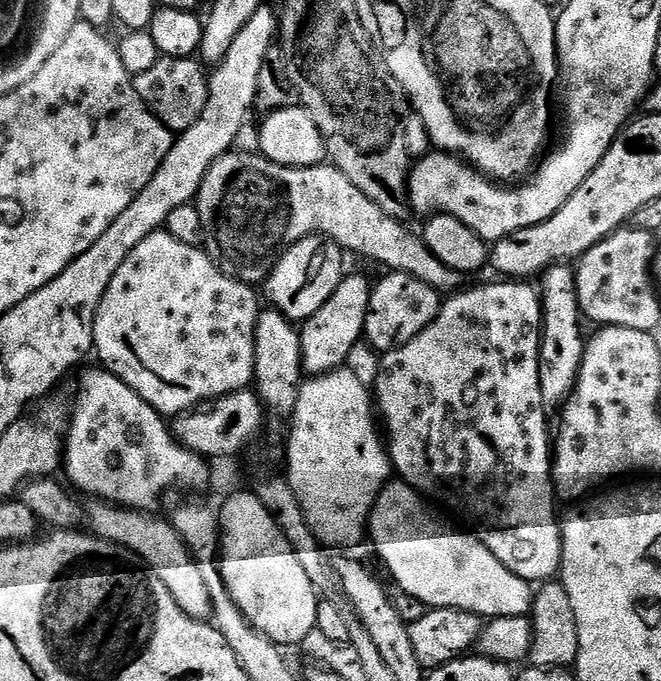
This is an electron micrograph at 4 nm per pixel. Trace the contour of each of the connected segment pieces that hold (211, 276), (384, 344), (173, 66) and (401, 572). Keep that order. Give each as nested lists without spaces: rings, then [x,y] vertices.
[[[167,230],[150,234],[134,250],[130,250],[130,258],[118,266],[118,274],[114,274],[114,282],[106,290],[102,302],[98,306],[98,314],[94,322],[92,342],[95,355],[100,355],[99,363],[106,366],[107,371],[113,372],[119,380],[125,380],[135,392],[140,395],[150,407],[168,418],[176,418],[185,412],[200,407],[205,402],[219,400],[220,397],[231,392],[243,392],[256,378],[256,327],[262,311],[260,300],[256,297],[257,289],[251,284],[243,284],[223,272],[212,259],[208,257],[203,247],[178,242]]]
[[[388,272],[380,281],[375,281],[372,289],[370,306],[364,323],[363,339],[380,354],[402,348],[419,332],[426,330],[430,322],[436,320],[436,315],[440,313],[441,303],[441,293],[426,286],[426,282],[410,274]]]
[[[161,56],[150,70],[134,77],[138,98],[153,112],[162,123],[179,134],[190,130],[194,122],[198,122],[198,114],[202,112],[208,97],[208,77],[205,65],[199,59],[187,56],[186,58],[170,58]]]
[[[389,482],[372,508],[370,540],[372,536],[376,552],[396,579],[399,591],[418,598],[429,608],[470,610],[485,618],[528,616],[534,599],[533,585],[502,566],[471,531],[447,524],[432,512],[431,506],[409,484]]]

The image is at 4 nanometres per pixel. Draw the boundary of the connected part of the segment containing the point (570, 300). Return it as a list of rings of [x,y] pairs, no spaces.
[[[561,262],[544,269],[538,280],[540,305],[542,306],[542,327],[540,328],[540,365],[538,378],[542,386],[544,410],[556,414],[564,407],[576,385],[576,379],[582,366],[586,332],[580,329],[582,313],[576,289],[575,267]]]

